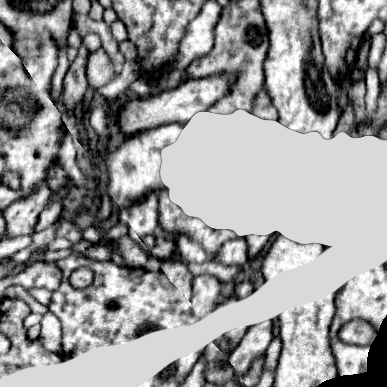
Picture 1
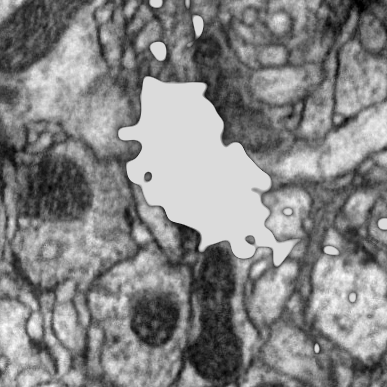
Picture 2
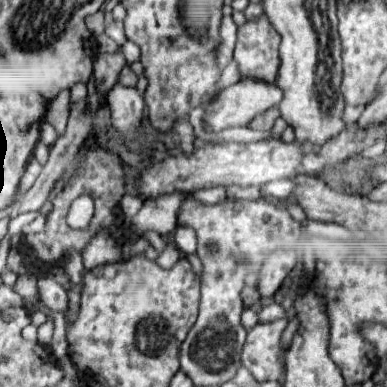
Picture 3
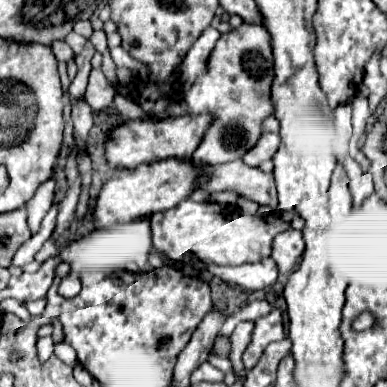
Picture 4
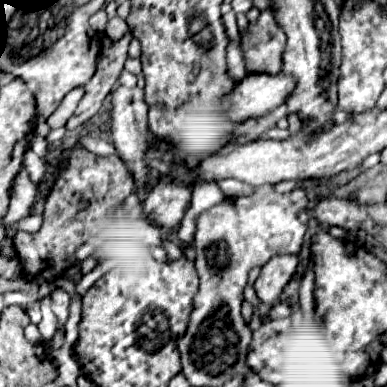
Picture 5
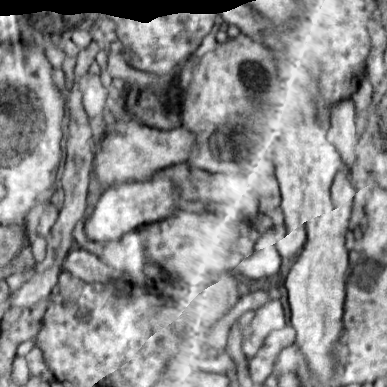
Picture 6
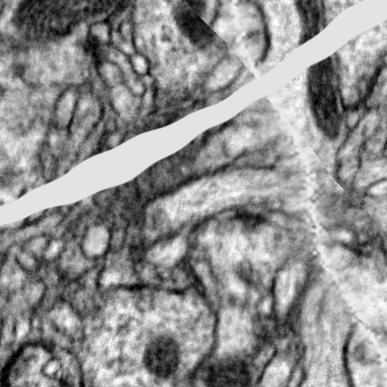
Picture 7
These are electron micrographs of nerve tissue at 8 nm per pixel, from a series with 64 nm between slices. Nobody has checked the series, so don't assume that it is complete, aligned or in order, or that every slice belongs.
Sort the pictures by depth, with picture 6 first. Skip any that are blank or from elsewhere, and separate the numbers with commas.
6, 4, 1, 7, 3, 5, 2

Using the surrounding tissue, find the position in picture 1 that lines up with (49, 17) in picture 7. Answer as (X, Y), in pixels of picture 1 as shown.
(36, 0)

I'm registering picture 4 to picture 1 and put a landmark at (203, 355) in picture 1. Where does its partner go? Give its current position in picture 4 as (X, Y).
(203, 334)

